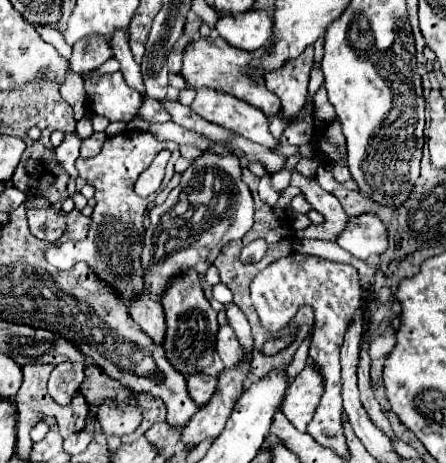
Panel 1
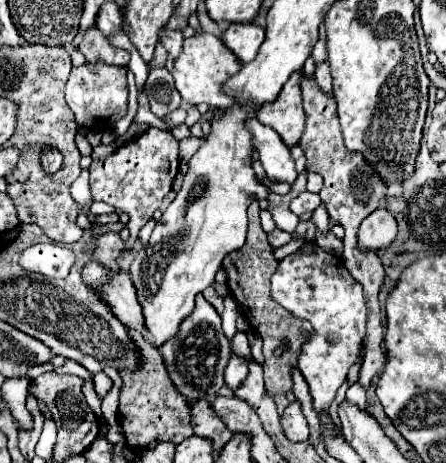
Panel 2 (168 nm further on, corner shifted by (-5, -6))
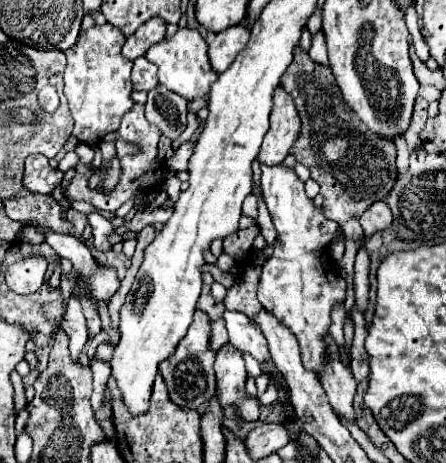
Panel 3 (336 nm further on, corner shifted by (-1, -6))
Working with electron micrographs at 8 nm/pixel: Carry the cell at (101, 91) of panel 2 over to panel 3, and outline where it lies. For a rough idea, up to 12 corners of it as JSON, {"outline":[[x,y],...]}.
{"outline":[[96,25],[66,51],[72,135],[90,147],[134,107],[126,37]]}

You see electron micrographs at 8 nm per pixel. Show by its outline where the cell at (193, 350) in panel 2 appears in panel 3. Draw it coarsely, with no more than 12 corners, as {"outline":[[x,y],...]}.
{"outline":[[210,317],[160,367],[170,399],[198,409],[216,395]]}

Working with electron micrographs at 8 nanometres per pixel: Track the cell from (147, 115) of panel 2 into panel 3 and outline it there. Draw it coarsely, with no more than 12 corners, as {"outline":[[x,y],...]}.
{"outline":[[138,57],[132,89],[150,91],[158,83],[154,63]]}

